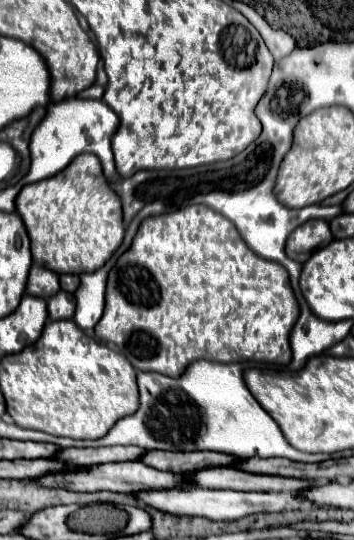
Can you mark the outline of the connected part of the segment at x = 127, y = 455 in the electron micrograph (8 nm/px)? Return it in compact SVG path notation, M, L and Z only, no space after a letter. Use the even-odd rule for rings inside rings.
M97 447L97 449L63 449L59 455L65 463L85 465L101 465L101 463L121 463L121 461L141 461L147 451L141 447Z

